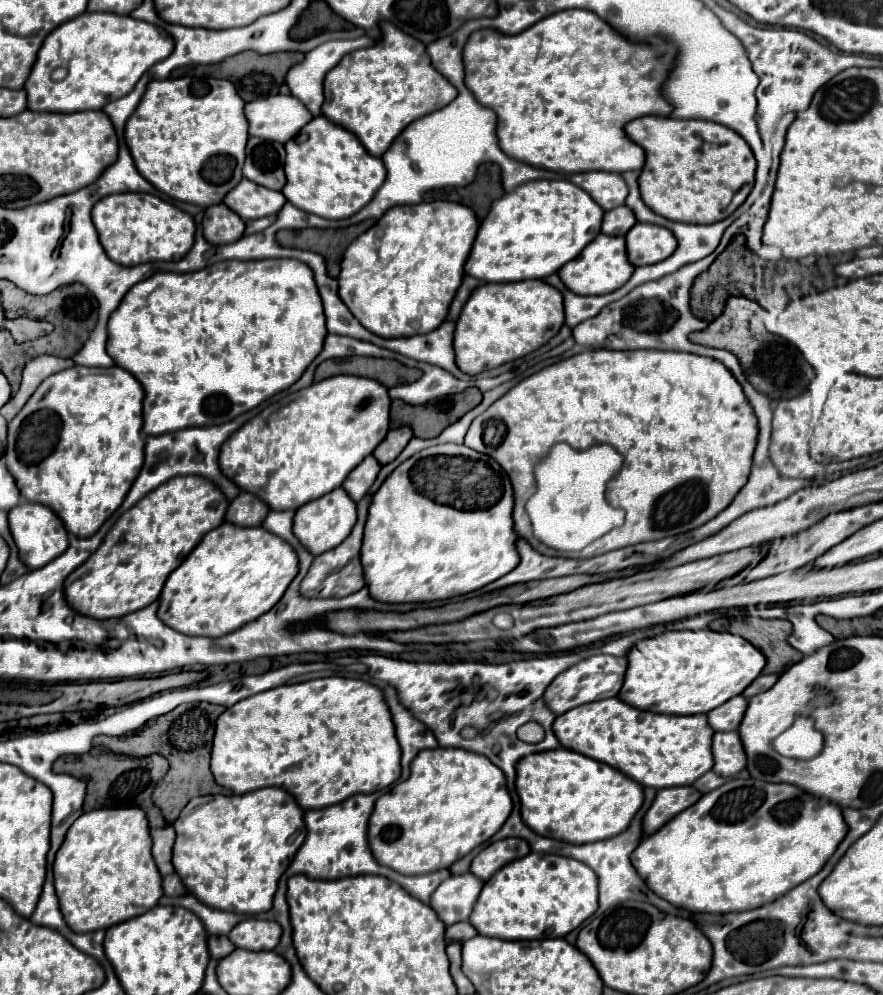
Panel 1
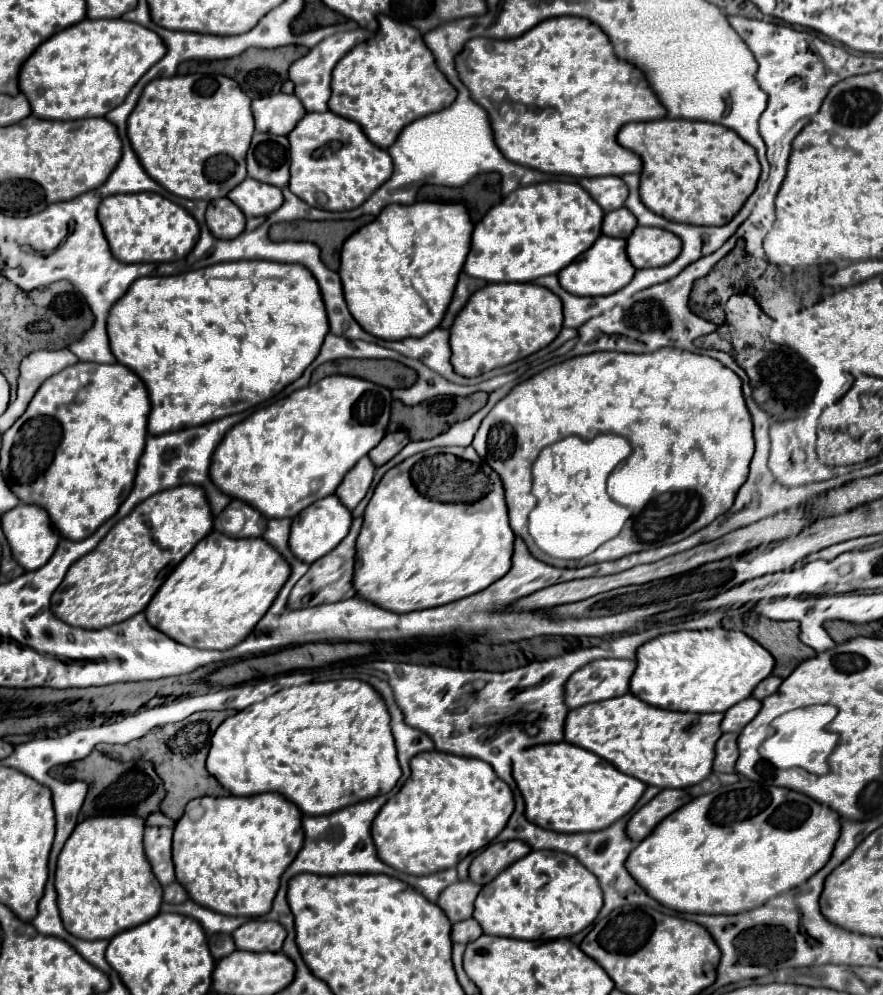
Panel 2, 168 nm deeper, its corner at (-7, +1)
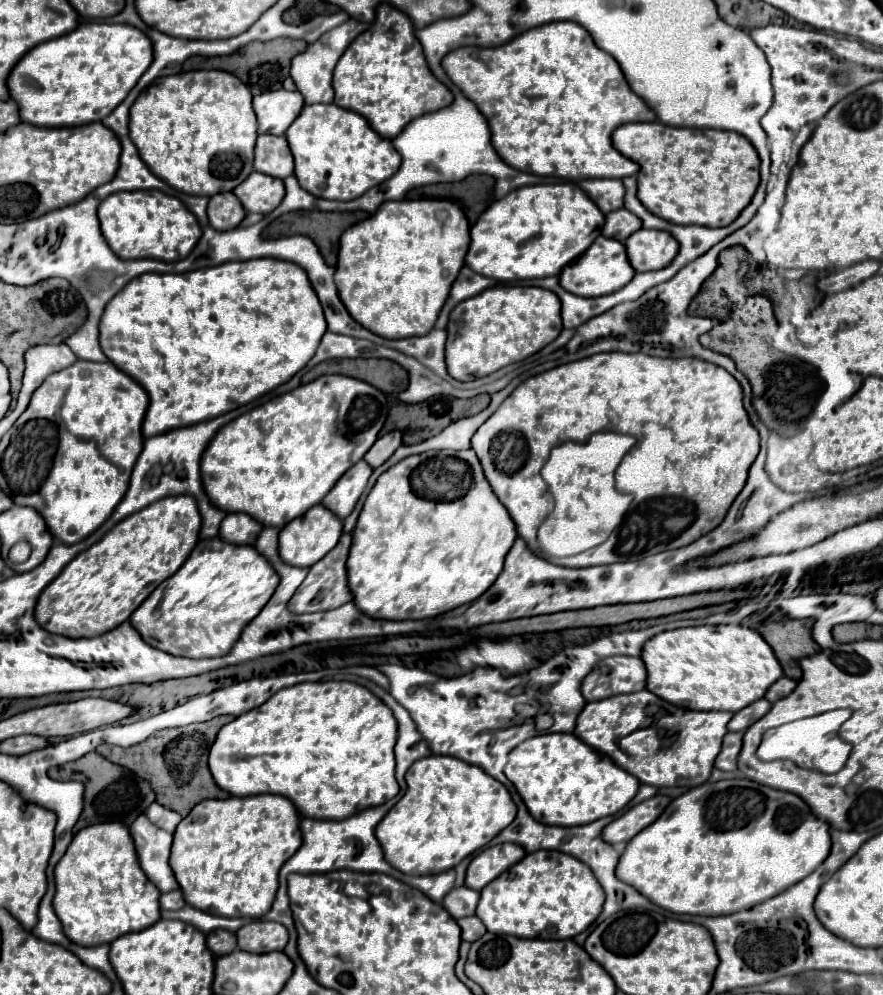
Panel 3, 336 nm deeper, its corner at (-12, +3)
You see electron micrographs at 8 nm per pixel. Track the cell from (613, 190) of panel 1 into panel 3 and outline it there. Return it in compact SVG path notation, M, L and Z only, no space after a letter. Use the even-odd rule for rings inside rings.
M608 178L582 180L580 188L596 202L596 206L600 206L600 210L604 214L624 206L624 184L622 184L622 180L608 180Z

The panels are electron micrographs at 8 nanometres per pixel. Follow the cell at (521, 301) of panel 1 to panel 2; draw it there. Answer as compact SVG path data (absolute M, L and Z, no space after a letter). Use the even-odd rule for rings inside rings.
M487 284L479 288L465 308L457 314L453 326L451 326L451 364L457 374L461 376L479 376L483 372L489 372L493 368L507 366L515 360L527 358L529 354L545 348L549 342L555 340L555 336L563 328L563 304L557 294L553 294L545 286L537 284Z

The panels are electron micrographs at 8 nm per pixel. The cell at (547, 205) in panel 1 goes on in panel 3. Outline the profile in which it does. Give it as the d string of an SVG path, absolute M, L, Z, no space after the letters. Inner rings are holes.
M574 182L522 186L480 214L470 230L466 264L500 282L556 276L600 236L602 226L604 214Z

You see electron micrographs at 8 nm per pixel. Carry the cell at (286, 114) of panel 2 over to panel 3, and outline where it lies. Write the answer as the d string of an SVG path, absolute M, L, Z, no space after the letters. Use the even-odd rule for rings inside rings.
M284 88L274 92L262 92L254 96L254 112L258 116L260 134L282 136L288 126L304 108L304 98L298 90L288 92Z

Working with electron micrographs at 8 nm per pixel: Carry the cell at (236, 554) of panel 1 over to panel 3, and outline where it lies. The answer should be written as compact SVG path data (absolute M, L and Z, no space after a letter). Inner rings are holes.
M206 538L196 544L196 548L180 566L180 570L168 580L164 580L138 606L138 610L130 616L130 624L138 630L140 636L144 636L144 642L148 642L152 648L164 650L166 654L184 658L224 656L232 650L250 618L254 618L258 610L264 608L264 602L268 602L268 598L272 596L272 590L276 590L276 582L276 572L264 560L264 556L260 558L260 554L252 546L236 546L220 538Z

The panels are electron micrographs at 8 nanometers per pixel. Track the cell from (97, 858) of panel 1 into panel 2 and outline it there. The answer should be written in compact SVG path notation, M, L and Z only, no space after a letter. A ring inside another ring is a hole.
M127 814L95 816L77 824L55 872L57 904L67 932L83 940L113 938L159 914L163 888L143 856L143 828L145 818Z

